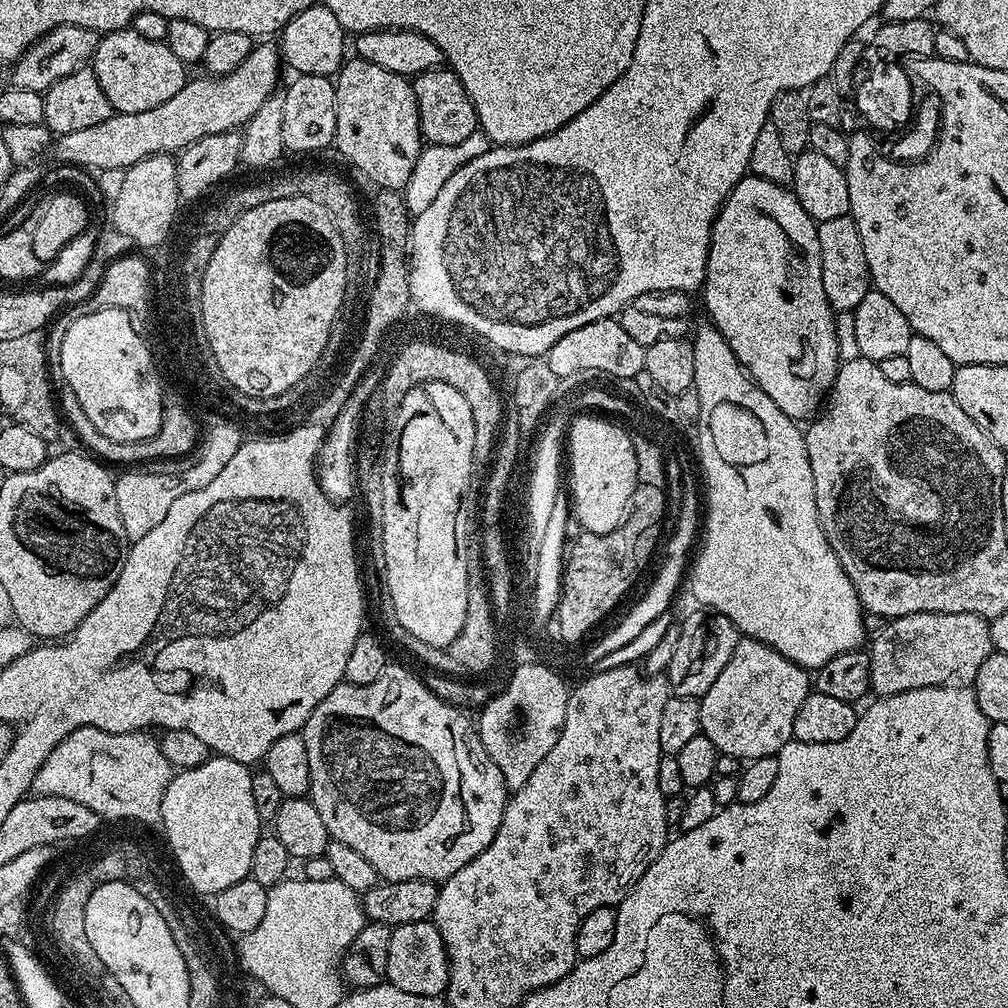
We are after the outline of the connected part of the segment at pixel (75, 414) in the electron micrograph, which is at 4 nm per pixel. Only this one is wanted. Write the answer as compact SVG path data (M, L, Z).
M67 386L61 387L61 392L59 389L58 407L62 413L63 423L67 427L68 424L72 427L73 434L85 444L83 447L91 455L99 458L101 461L107 462L109 465L124 464L120 466L140 466L143 465L140 464L143 460L156 460L159 456L180 456L176 458L184 458L198 444L198 439L193 433L192 421L188 418L188 412L183 400L169 400L167 402L167 412L162 418L162 426L158 430L158 434L154 434L150 438L139 440L138 442L118 442L117 440L106 438L106 434L102 434L98 430L98 426L94 426L94 422L90 422L90 418L86 418L86 410L82 410L82 405L78 403L74 390L70 390Z

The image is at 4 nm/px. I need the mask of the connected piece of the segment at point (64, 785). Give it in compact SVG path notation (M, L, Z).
M79 728L70 733L36 771L31 791L37 796L70 798L82 802L105 821L141 820L140 824L157 823L162 798L174 770L162 754L160 741L148 730L138 732L103 732L97 728Z

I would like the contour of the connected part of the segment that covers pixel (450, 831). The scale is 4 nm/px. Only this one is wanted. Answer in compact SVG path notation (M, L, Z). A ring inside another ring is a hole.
M396 662L389 663L388 668L374 682L369 684L349 684L341 682L336 685L322 702L318 702L316 709L310 714L310 718L304 723L302 735L306 742L306 754L310 758L310 787L308 796L312 801L314 810L318 810L318 815L322 817L329 837L338 842L346 842L353 850L358 850L362 858L370 861L370 866L374 866L377 877L381 881L397 884L406 882L410 878L419 880L434 880L443 882L450 879L462 866L474 862L490 842L494 842L494 834L498 834L498 826L502 822L504 807L508 804L510 790L504 784L502 770L494 766L494 758L486 754L486 746L482 746L477 725L467 720L465 713L459 708L450 706L442 702L432 693L423 679L419 675L407 672L404 668L399 668Z

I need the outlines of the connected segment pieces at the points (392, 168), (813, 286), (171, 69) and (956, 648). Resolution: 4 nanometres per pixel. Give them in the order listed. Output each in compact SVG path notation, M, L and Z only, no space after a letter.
M359 58L345 59L344 65L334 77L334 83L336 86L334 148L337 148L358 171L365 172L377 184L375 186L377 189L403 189L414 170L415 163L418 162L422 149L418 102L414 98L411 83L390 70L382 70L382 66L374 66L374 62L366 62Z
M745 174L716 215L702 289L707 319L724 335L752 381L782 414L797 422L811 421L821 411L842 363L834 313L822 287L822 254L816 225L817 221L802 210L802 202L798 202L791 187Z
M130 26L100 36L90 67L112 109L126 114L142 114L142 110L162 106L162 102L174 98L186 82L186 65L174 55L174 50L170 50L165 41L150 42L150 38L142 38L142 34Z
M923 612L922 614L906 614L889 619L888 624L872 640L872 648L868 652L870 658L871 691L877 697L902 694L906 690L914 690L922 686L972 686L976 683L976 675L982 662L994 650L989 621L978 614L942 614L941 612Z

